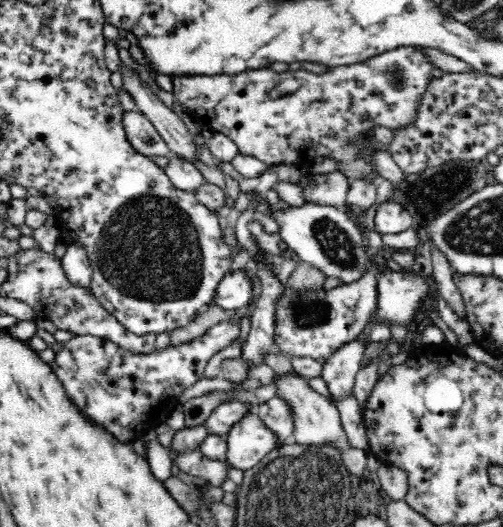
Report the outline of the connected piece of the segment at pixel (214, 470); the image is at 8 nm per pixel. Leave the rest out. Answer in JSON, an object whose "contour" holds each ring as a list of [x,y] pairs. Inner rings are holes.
{"contour":[[[200,449],[186,450],[174,457],[174,463],[178,468],[192,476],[205,478],[209,485],[220,486],[222,480],[228,478],[228,461],[212,460]]]}

